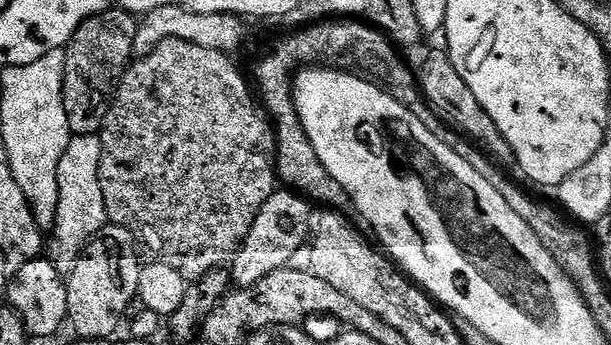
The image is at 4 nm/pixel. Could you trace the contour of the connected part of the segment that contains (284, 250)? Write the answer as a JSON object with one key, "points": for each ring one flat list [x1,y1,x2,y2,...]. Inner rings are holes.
{"points":[[275,191,269,196,267,203,263,203,259,215,255,215,255,223,245,236,245,241,233,255,231,274,234,286,244,287,259,283,259,279,271,275,271,271,286,268,292,262,289,260,301,248,301,252,306,248,311,237,309,208,310,202,293,191]]}

